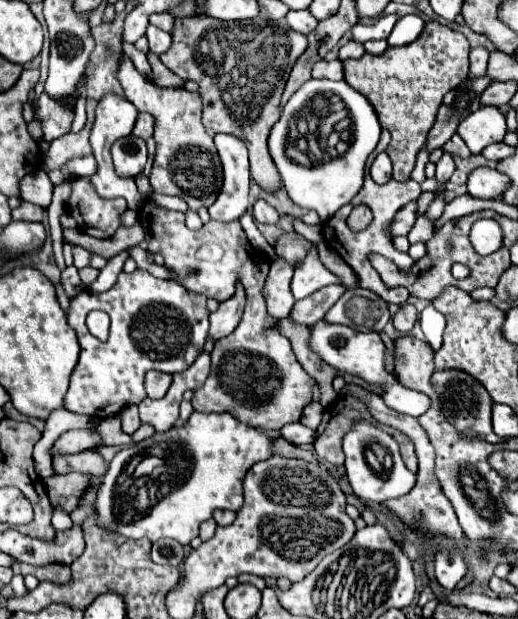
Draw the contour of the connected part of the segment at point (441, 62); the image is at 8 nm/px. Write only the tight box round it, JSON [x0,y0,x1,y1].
[342,21,470,181]

